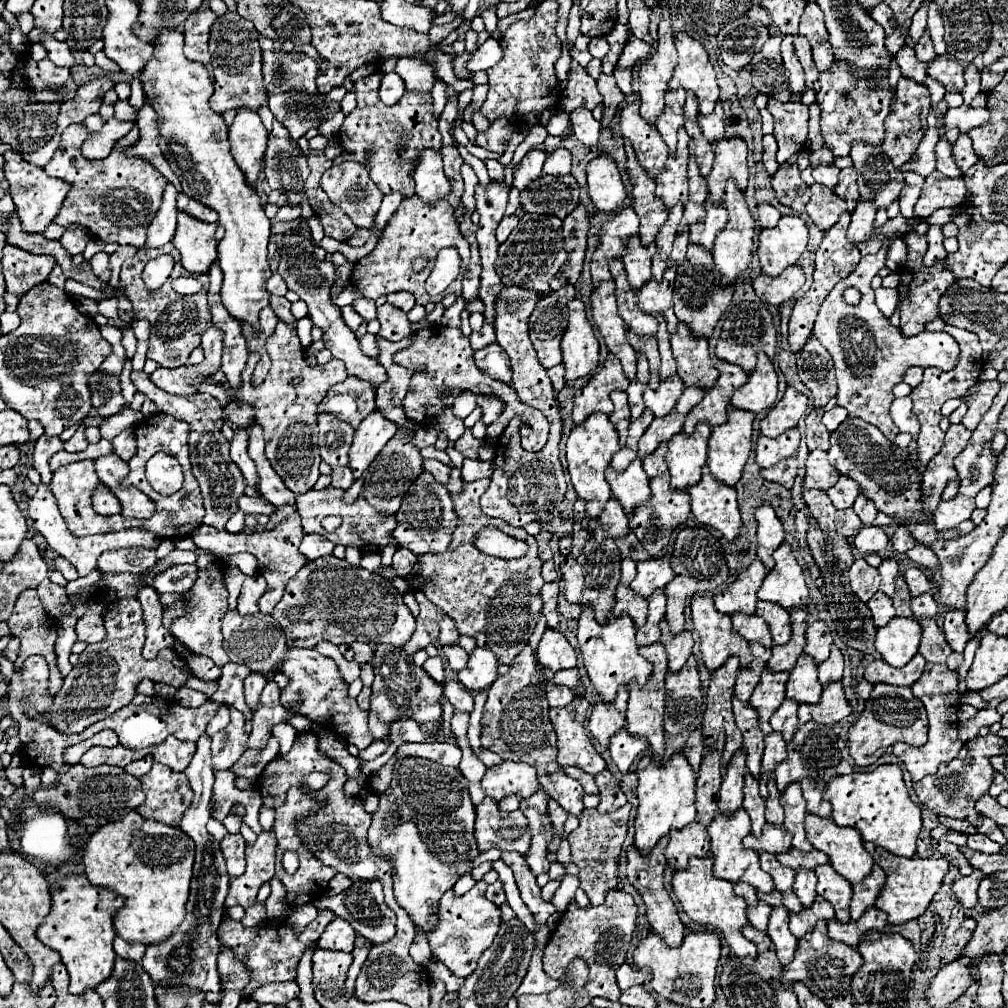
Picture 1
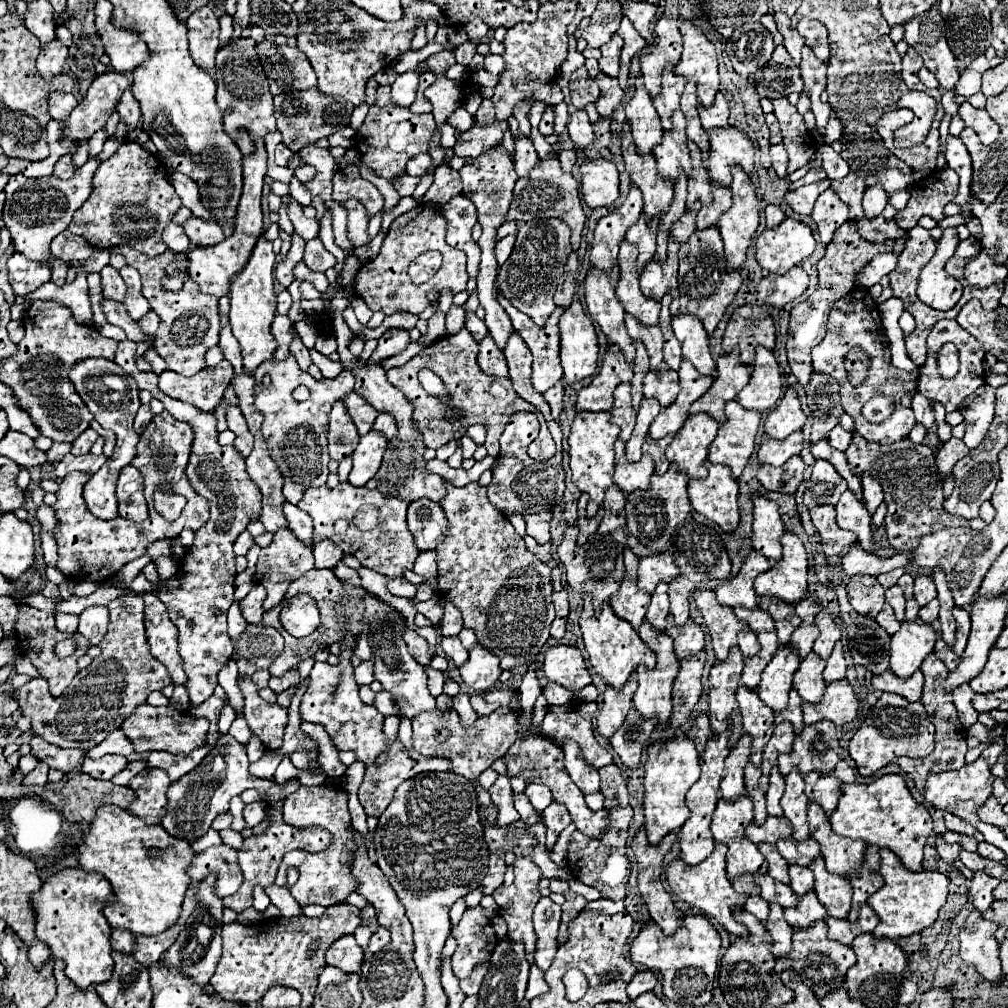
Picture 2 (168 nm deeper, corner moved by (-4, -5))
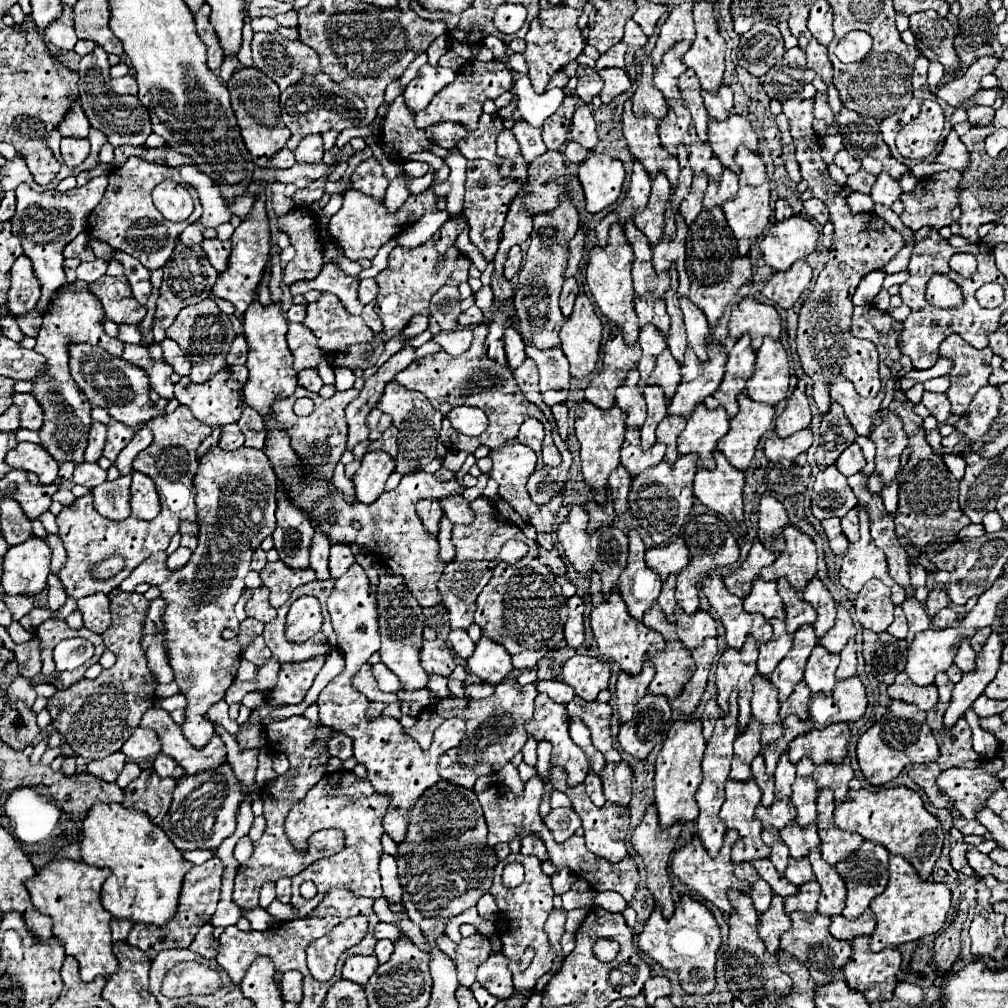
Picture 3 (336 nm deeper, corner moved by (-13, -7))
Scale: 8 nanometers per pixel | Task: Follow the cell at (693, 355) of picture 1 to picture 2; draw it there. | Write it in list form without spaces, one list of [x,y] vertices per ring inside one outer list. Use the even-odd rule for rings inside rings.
[[[677,314],[673,316],[673,332],[681,342],[683,358],[689,360],[701,374],[713,374],[715,362],[709,352],[709,336],[705,334],[701,320],[693,318],[693,314]]]

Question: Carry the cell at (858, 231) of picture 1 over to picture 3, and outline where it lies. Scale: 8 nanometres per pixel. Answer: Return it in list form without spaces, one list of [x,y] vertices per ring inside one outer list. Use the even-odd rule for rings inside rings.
[[[882,172],[876,178],[876,182],[872,186],[872,192],[870,192],[872,200],[876,204],[882,204],[882,206],[892,206],[896,200],[900,200],[900,194],[902,194],[900,184],[896,180],[890,180],[888,172]]]

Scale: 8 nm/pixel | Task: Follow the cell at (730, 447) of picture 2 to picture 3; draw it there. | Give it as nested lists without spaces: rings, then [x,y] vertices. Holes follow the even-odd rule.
[[[746,394],[738,396],[738,414],[730,420],[730,430],[718,440],[718,450],[738,470],[748,470],[754,458],[758,440],[768,432],[774,408],[750,400]]]

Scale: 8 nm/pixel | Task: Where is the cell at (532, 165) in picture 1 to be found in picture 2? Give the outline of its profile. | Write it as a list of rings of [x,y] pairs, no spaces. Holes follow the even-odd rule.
[[[517,136],[515,138],[515,152],[513,152],[513,164],[515,164],[515,170],[519,174],[519,178],[527,176],[529,170],[539,162],[539,156],[533,148],[533,142],[531,138],[527,136]]]

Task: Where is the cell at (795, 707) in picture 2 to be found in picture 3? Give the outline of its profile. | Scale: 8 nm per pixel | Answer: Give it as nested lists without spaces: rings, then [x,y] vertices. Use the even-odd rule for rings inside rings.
[[[800,682],[790,698],[780,704],[780,718],[784,720],[790,714],[796,714],[800,720],[808,720],[808,702],[810,702],[810,688],[806,688],[806,682]]]

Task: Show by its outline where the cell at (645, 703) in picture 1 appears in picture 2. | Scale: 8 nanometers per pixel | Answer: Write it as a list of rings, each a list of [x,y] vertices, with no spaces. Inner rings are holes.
[[[643,622],[637,632],[639,632],[641,640],[657,654],[657,664],[651,670],[645,668],[639,672],[639,688],[633,696],[633,704],[641,716],[645,716],[645,718],[659,716],[659,726],[665,726],[671,718],[671,690],[673,690],[673,680],[679,672],[679,658],[673,652],[673,638],[661,630],[653,628],[649,622]]]

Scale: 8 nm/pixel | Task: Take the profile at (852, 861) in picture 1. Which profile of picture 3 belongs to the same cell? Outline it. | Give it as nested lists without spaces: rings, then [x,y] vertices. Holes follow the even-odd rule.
[[[828,788],[820,790],[818,794],[818,820],[816,820],[816,826],[818,826],[818,834],[820,834],[820,852],[822,852],[822,858],[830,864],[830,866],[836,866],[838,862],[846,860],[850,854],[854,854],[864,838],[860,834],[852,834],[852,832],[844,832],[840,830],[834,822],[832,822],[832,812],[834,812],[834,798],[832,798],[832,792]]]

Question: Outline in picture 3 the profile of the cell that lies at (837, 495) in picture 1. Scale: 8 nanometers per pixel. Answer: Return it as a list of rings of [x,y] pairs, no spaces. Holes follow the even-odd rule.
[[[852,508],[844,518],[842,518],[842,530],[850,542],[858,540],[858,510]]]

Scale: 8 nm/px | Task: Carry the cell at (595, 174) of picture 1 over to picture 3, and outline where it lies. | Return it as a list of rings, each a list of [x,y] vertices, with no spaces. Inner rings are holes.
[[[592,154],[578,168],[578,178],[586,194],[586,210],[596,214],[616,204],[622,194],[624,166],[620,160],[606,154]]]

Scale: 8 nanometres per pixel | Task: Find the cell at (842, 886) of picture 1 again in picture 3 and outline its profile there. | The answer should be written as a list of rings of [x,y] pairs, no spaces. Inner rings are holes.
[[[814,848],[814,852],[810,852],[808,860],[814,868],[818,884],[822,886],[822,894],[818,900],[818,912],[826,914],[826,916],[842,914],[842,910],[846,906],[846,884],[844,884],[844,880],[838,876],[834,866],[830,866],[822,860],[818,848]]]

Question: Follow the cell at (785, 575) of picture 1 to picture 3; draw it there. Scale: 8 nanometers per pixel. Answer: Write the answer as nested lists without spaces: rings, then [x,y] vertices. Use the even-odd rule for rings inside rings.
[[[792,524],[784,528],[786,548],[778,556],[778,560],[760,572],[762,580],[778,580],[786,578],[790,586],[798,592],[810,584],[810,580],[816,576],[816,546],[810,540],[808,534],[800,532]]]

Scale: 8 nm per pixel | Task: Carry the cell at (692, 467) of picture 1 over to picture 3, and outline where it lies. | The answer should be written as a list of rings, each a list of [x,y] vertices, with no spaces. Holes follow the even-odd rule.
[[[700,404],[688,418],[686,430],[678,436],[678,452],[680,454],[696,454],[698,464],[714,470],[714,448],[716,442],[728,432],[728,414],[722,408],[708,410]]]

